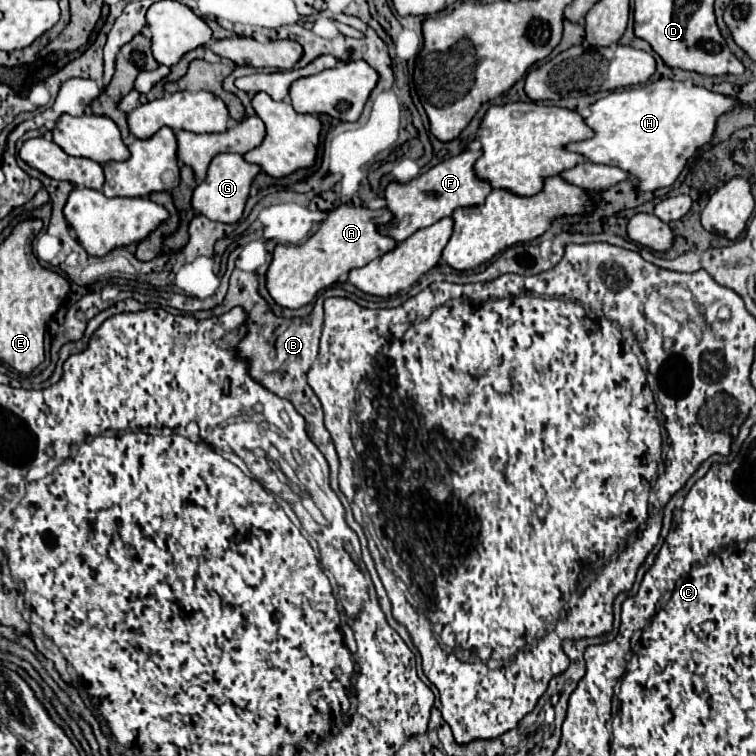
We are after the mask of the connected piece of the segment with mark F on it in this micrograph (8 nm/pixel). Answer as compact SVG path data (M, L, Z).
M466 150L460 152L458 156L442 160L440 164L436 164L434 168L430 168L428 172L420 174L418 178L406 184L398 184L398 182L388 184L386 200L388 200L388 210L394 214L394 220L386 228L382 228L382 232L392 236L396 242L404 242L414 232L428 228L446 216L452 216L456 208L480 206L486 200L486 196L492 192L490 182L482 182L482 178L474 174L474 162L480 156L482 150Z

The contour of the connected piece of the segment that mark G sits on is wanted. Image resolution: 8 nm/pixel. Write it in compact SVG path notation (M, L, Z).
M240 154L214 156L214 160L210 162L206 180L202 184L198 184L194 190L194 196L192 196L194 210L210 220L216 220L216 222L224 222L224 224L238 222L242 218L244 204L248 200L250 184L258 172L260 172L260 168L256 164L248 164Z

